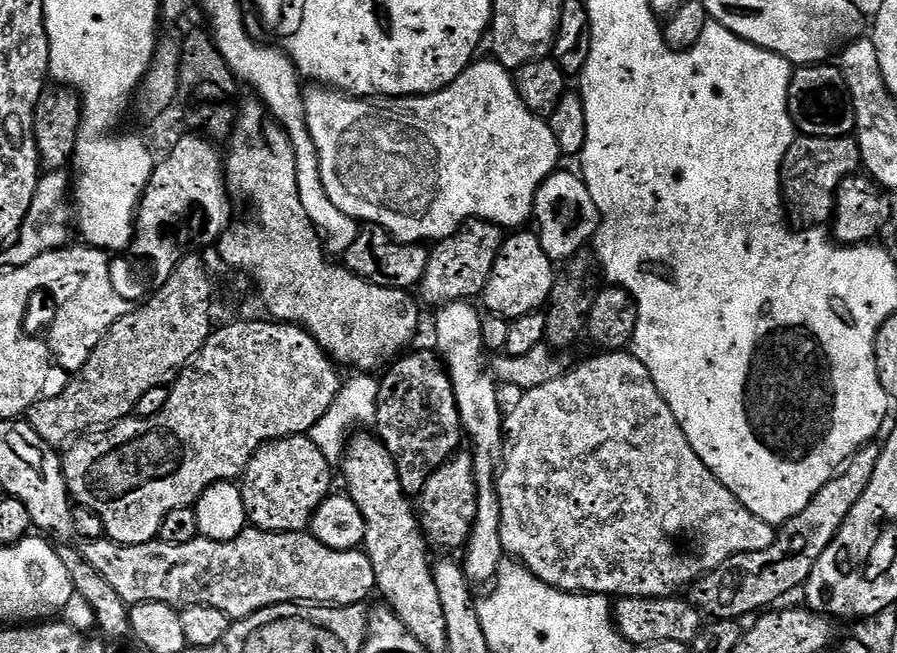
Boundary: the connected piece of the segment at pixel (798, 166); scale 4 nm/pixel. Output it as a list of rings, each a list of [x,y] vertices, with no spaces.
[[[797,135],[786,150],[786,158],[780,167],[780,186],[791,219],[793,216],[800,226],[827,225],[832,220],[840,183],[860,167],[860,146],[852,136],[818,138]]]

